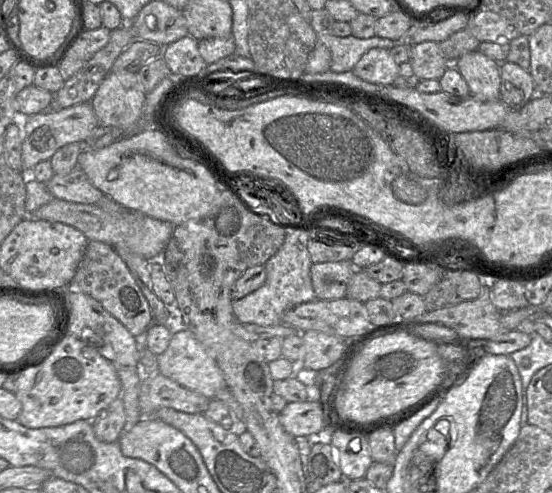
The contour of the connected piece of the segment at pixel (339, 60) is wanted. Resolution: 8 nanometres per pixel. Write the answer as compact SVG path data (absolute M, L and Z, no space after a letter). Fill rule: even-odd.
M331 32L318 33L318 41L331 52L330 71L342 73L352 71L356 63L371 48L392 49L402 41L374 36L368 39L356 38L353 35L338 37Z

